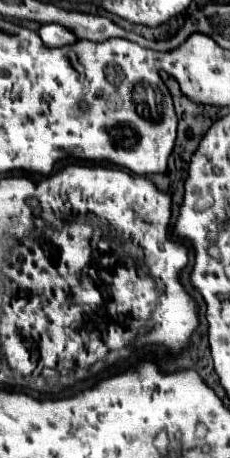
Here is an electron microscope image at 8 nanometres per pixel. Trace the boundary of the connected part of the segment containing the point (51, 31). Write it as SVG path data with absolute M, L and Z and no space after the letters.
M45 24L37 30L37 34L47 48L61 48L61 46L73 44L77 40L73 36L73 32L69 32L67 28L61 28L59 24Z

